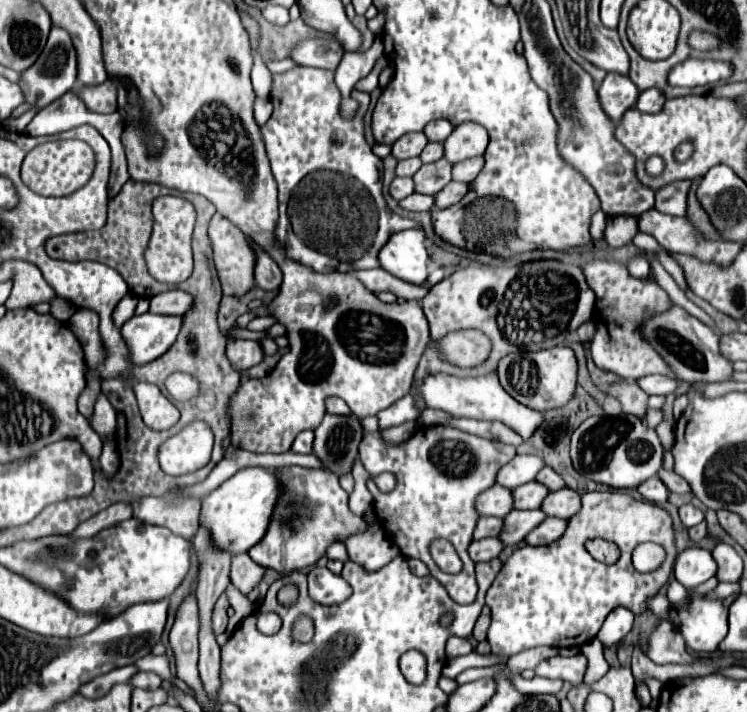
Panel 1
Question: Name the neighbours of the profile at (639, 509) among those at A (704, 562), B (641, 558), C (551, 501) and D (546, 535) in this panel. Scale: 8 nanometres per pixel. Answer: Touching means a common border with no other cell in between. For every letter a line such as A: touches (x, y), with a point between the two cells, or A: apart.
A: touches (674, 562)
B: touches (643, 543)
C: touches (579, 509)
D: touches (552, 542)

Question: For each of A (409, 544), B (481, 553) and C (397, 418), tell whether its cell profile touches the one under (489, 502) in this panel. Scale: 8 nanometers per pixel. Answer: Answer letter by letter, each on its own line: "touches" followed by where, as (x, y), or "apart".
A: touches (477, 497)
B: apart
C: apart

